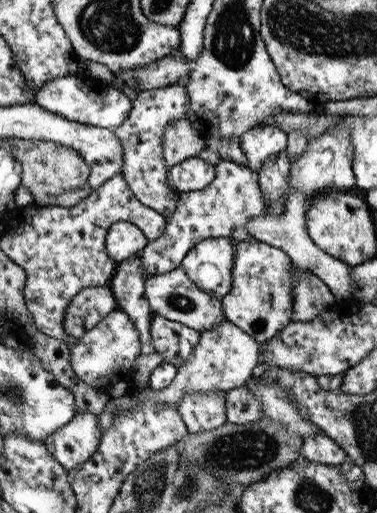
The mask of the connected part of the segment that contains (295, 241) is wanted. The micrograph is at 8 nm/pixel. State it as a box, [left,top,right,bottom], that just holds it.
[246,191,354,301]

